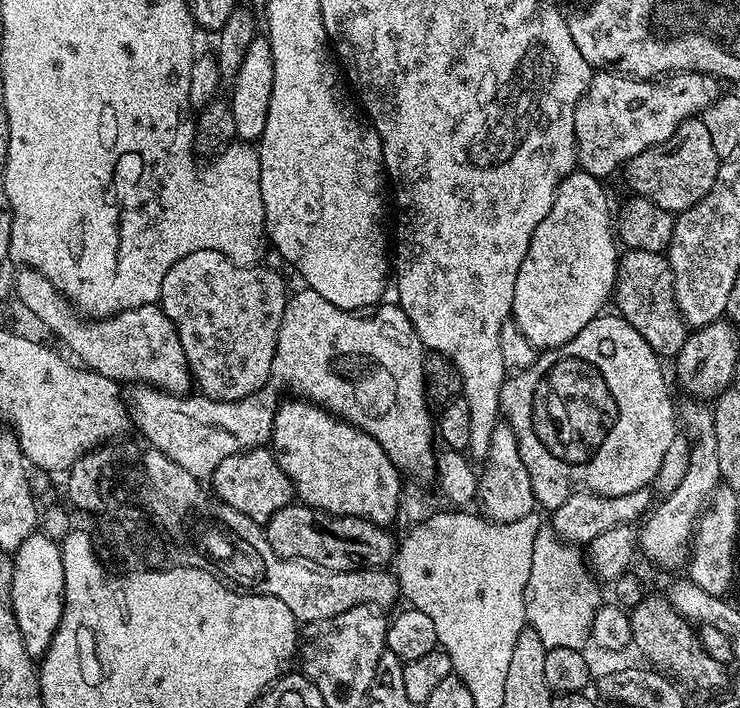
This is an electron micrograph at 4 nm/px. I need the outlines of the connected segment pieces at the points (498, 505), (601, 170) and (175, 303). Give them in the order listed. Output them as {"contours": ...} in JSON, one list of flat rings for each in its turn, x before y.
{"contours":[[[501,420,496,424,490,438,491,448,485,456,478,476,479,511,495,524,509,524,524,518,535,509,533,487,530,474,526,471,526,464,522,461,517,436,507,421]],[[597,71,584,97,576,103,574,114,579,171,597,178,619,173,630,158,666,142,682,122,699,117,716,101,720,87,721,81,705,72,670,72,655,78,637,78]],[[194,250,194,254,178,258,178,262,166,270,166,278,162,278,160,309,174,322,195,387,212,400,241,400,269,383,278,330,290,292,284,289,284,280,274,269,260,267,235,264,214,250]]]}

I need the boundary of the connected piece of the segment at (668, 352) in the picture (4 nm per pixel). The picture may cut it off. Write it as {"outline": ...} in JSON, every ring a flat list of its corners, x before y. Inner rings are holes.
{"outline":[[629,248,619,257,614,308,622,319,638,330,638,334,642,334,642,338,646,338,646,342,650,342,650,350,654,350,657,356,675,358,682,350,690,328,678,310,674,274,665,253]]}

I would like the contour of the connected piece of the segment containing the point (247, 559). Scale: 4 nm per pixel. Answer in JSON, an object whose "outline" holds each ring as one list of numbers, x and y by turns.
{"outline":[[223,504,220,516,232,527,239,540,241,560,227,561,227,567,236,577,238,586,257,596,273,596,290,609,297,622,313,624,334,614,342,614,354,606,371,604,381,610,388,610,395,600,401,599,400,584,391,571,379,568,359,568,356,572,325,572,303,560,284,560,270,546,262,525,254,518,246,518,242,510,234,510]]}

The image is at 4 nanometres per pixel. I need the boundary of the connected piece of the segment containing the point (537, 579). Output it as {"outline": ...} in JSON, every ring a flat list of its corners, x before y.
{"outline":[[541,526,538,530,538,538,534,538,534,558,530,558,530,582,526,582,526,590,524,591,524,618,527,627,532,628,537,632,537,636,542,640,542,646,550,648,565,648,566,650,581,650,585,647,584,643,588,644,592,634,592,623,595,620,595,614,602,605,600,599,601,585,595,575,590,571,589,565,586,563,586,556,577,545,568,543,560,539,551,527]]}

